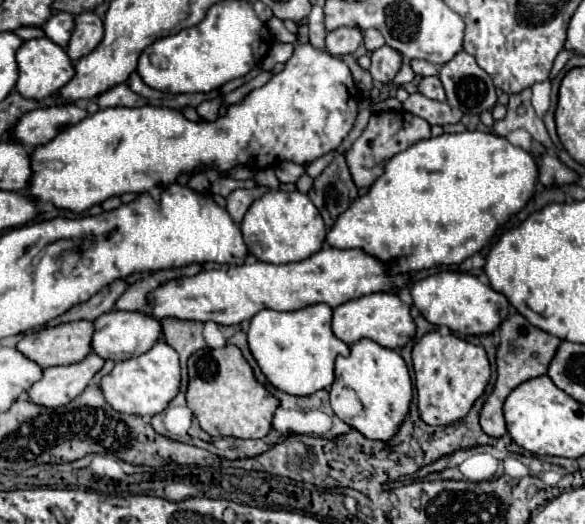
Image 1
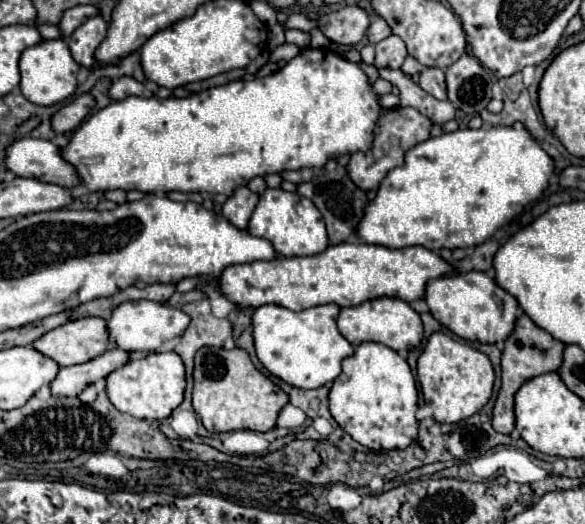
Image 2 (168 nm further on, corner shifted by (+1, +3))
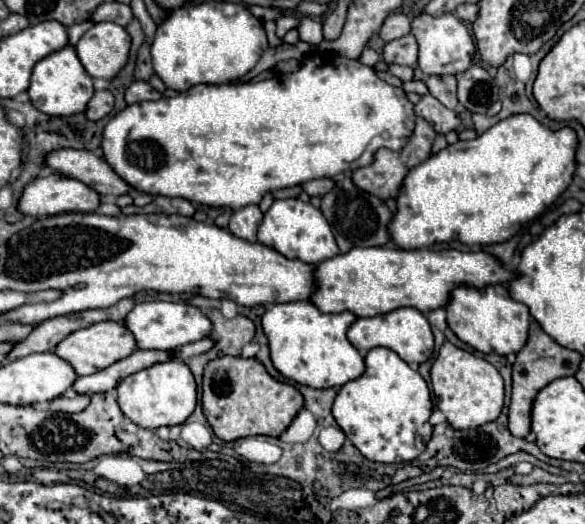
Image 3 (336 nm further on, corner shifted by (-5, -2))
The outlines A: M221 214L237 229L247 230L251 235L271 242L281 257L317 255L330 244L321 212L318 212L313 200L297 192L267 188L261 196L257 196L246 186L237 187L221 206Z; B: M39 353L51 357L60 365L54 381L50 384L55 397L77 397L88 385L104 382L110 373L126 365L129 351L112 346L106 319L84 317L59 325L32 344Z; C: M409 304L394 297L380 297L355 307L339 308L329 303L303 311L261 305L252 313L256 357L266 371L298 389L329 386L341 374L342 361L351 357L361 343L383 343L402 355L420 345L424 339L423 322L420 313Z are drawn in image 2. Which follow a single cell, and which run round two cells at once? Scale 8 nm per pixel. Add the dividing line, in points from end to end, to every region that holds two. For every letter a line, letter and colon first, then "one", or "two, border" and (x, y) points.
A: two, border (259, 196), (257, 204), (248, 220), (247, 229)
B: two, border (112, 347), (85, 362), (60, 366)
C: two, border (340, 308), (335, 321), (336, 327), (355, 348)

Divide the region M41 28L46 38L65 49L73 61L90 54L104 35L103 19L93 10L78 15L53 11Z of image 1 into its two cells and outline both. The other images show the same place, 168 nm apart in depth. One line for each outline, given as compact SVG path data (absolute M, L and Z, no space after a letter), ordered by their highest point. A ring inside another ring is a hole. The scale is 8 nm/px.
M93 10L75 15L75 26L65 48L70 60L75 61L90 54L102 41L103 35L103 19Z
M53 11L52 16L43 24L42 30L47 39L58 44L60 48L68 47L75 26L75 14Z

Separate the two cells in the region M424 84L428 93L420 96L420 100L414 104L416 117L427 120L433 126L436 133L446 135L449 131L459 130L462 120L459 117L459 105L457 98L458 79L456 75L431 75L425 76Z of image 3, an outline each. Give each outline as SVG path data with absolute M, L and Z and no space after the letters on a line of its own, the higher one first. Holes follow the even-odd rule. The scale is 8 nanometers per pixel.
M431 75L425 76L424 84L428 93L439 100L443 106L456 111L459 108L457 98L458 79L456 75Z
M429 93L420 96L420 100L414 104L414 112L416 117L427 120L436 133L446 135L449 131L461 128L459 110L453 111L446 108Z

